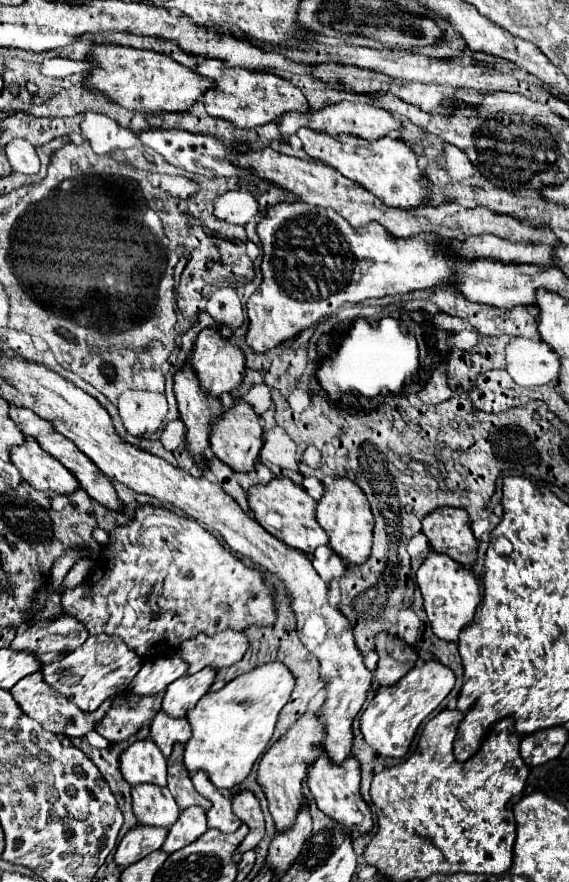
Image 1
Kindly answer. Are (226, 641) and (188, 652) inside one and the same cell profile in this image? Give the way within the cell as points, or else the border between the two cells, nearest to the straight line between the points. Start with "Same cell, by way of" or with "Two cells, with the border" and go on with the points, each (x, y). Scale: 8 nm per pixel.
Same cell, by way of (206, 651)

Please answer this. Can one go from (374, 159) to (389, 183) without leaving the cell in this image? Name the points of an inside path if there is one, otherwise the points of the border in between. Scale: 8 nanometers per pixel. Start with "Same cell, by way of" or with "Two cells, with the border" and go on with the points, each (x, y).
Same cell, by way of (389, 172)

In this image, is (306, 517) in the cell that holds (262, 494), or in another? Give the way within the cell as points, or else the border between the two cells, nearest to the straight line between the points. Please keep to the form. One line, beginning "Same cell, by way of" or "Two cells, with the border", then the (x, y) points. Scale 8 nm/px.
Same cell, by way of (275, 505)

